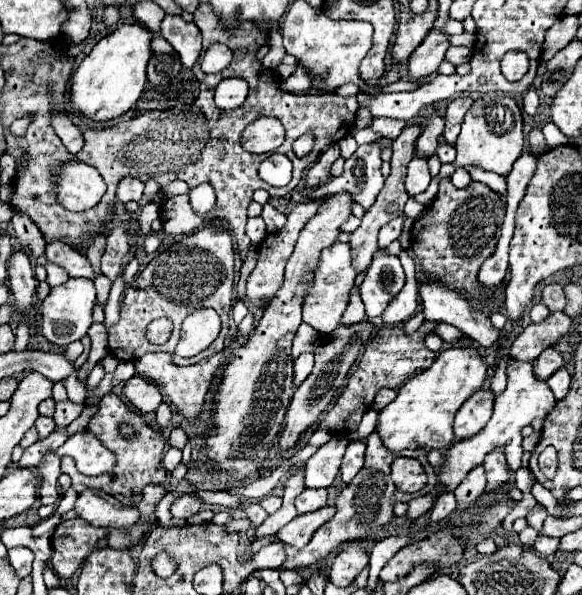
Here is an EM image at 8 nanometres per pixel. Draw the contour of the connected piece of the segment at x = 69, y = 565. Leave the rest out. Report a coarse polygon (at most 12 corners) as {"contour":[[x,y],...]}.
{"contour":[[81,518],[62,521],[52,536],[52,568],[70,578],[108,528]]}

